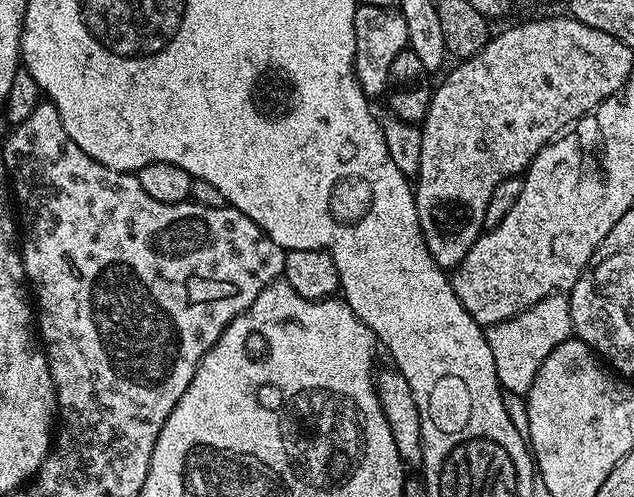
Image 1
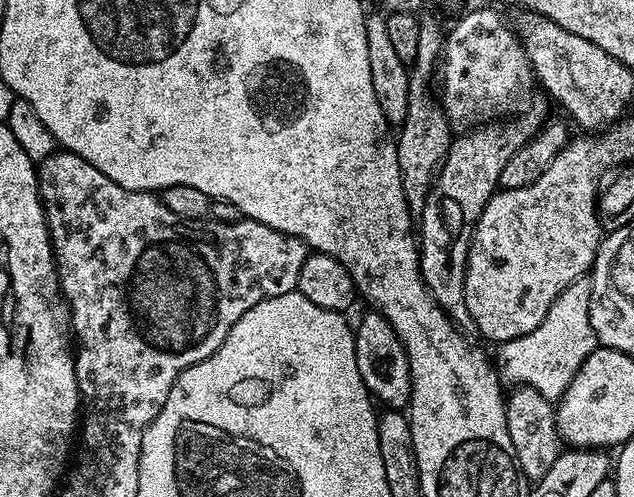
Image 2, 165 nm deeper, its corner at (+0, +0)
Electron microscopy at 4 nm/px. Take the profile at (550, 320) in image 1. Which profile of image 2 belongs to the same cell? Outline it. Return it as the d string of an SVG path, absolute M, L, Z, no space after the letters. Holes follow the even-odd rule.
M587 275L580 276L550 306L546 318L530 330L530 334L522 334L522 338L505 340L494 352L494 363L501 381L508 386L523 386L538 390L547 400L556 402L566 386L578 374L582 362L598 346L598 333L590 324L592 280Z

